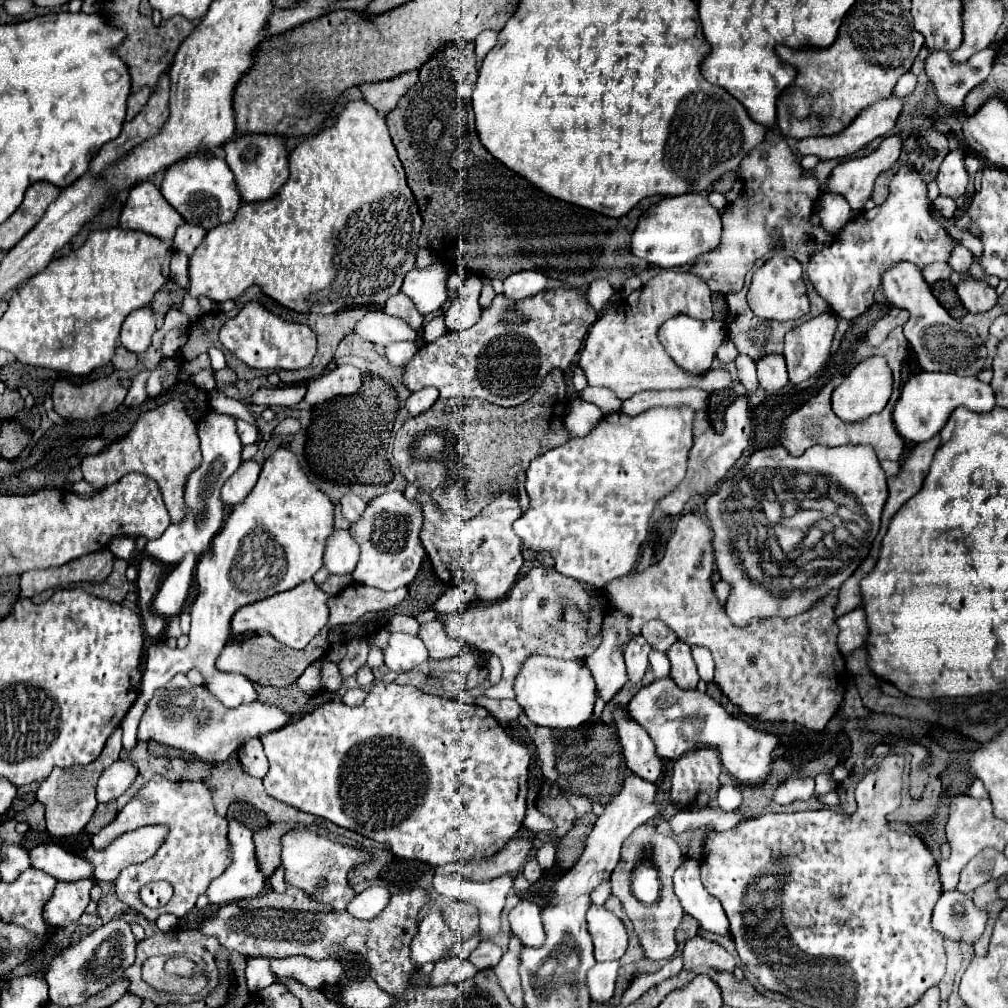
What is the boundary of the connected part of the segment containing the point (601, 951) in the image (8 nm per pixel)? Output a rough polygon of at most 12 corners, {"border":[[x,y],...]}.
{"border":[[589,907],[597,961],[621,959],[623,921],[605,907]]}

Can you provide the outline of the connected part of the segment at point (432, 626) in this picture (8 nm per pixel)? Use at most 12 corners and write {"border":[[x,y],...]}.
{"border":[[423,623],[417,635],[431,659],[455,657],[465,647],[443,623]]}

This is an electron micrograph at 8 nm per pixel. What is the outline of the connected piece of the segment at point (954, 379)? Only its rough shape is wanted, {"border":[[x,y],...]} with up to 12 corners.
{"border":[[921,371],[903,385],[893,423],[903,439],[937,435],[961,405],[995,407],[977,377]]}

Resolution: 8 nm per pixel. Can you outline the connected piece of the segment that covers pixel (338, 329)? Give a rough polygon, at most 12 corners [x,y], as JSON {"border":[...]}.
{"border":[[365,307],[333,315],[289,313],[289,321],[311,327],[317,335],[313,363],[301,373],[319,377],[337,345],[367,313]]}

